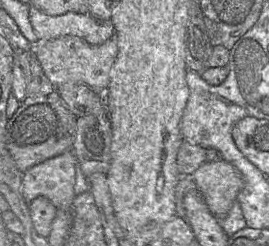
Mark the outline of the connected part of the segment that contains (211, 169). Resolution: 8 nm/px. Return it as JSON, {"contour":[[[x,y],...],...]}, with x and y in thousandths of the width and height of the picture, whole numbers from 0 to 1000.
{"contour":[[[836,650],[758,659],[714,720],[807,894],[848,870],[907,756],[896,707]]]}

